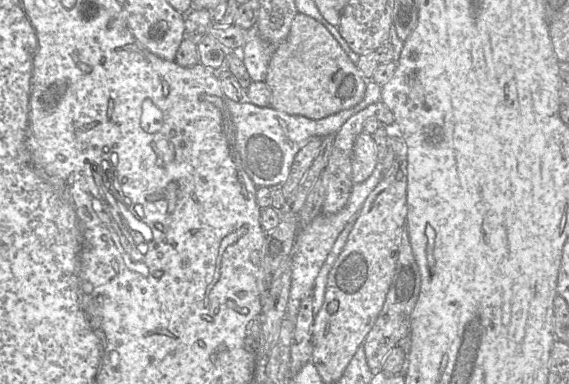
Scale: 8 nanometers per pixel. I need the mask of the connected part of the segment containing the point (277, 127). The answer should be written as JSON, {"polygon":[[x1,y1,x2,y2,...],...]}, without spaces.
{"polygon":[[370,80,360,103,321,119,291,115,271,106,259,107,249,101,235,102,228,98,226,106,235,128,236,147,247,175,256,187,272,187,282,185,287,180,296,154,311,138,335,135,351,116,376,102,381,102,381,85]]}

